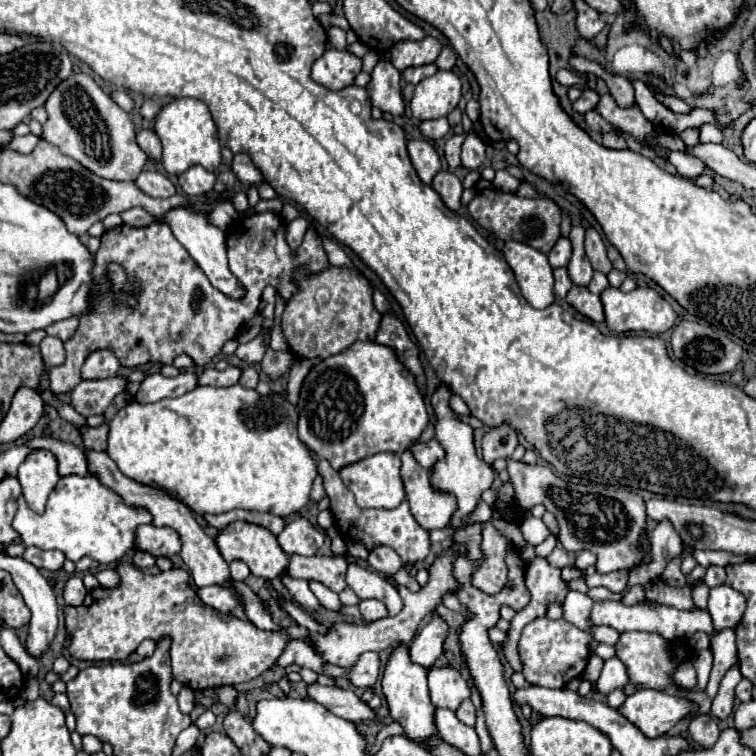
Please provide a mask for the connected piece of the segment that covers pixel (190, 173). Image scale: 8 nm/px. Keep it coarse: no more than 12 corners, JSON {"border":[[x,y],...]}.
{"border":[[192,166],[180,180],[184,194],[202,198],[212,192],[216,176]]}

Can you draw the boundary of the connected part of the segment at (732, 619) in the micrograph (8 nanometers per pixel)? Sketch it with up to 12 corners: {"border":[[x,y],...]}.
{"border":[[730,586],[710,590],[714,634],[736,628],[746,598]]}

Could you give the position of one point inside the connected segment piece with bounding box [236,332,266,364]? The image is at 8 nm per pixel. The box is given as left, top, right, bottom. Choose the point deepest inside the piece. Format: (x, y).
(252, 351)

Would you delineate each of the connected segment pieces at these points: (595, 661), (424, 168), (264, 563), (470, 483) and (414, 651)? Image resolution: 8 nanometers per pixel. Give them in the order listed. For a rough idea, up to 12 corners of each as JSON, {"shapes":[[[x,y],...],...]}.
{"shapes":[[[596,654],[590,656],[586,672],[582,676],[596,690],[596,680],[600,676],[600,664],[604,660]],[[408,140],[410,160],[424,184],[440,172],[428,140]],[[234,522],[216,544],[226,562],[242,560],[274,580],[290,556],[262,526]],[[450,392],[432,396],[436,440],[446,458],[432,486],[458,498],[450,524],[460,526],[494,480],[476,456],[472,428],[456,420]],[[438,614],[414,636],[410,658],[428,668],[442,654],[446,620]]]}

